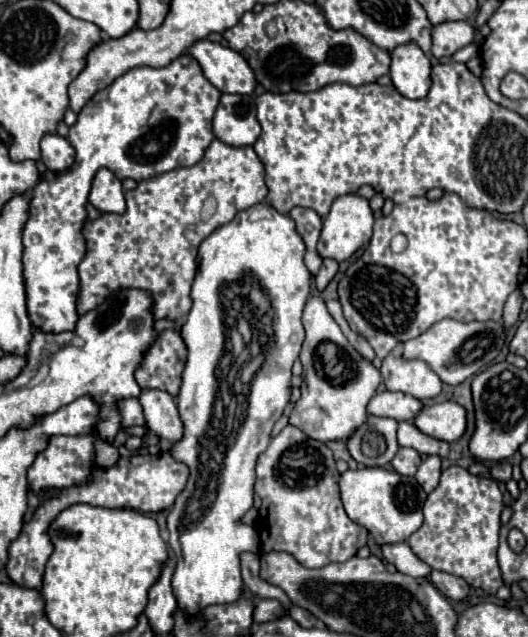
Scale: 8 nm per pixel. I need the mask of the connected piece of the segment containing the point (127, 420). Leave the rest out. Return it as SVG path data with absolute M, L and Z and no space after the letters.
M127 398L127 400L121 400L119 402L119 408L121 408L121 416L123 416L123 426L145 426L145 416L143 416L143 410L141 410L141 404L137 402L137 398Z

